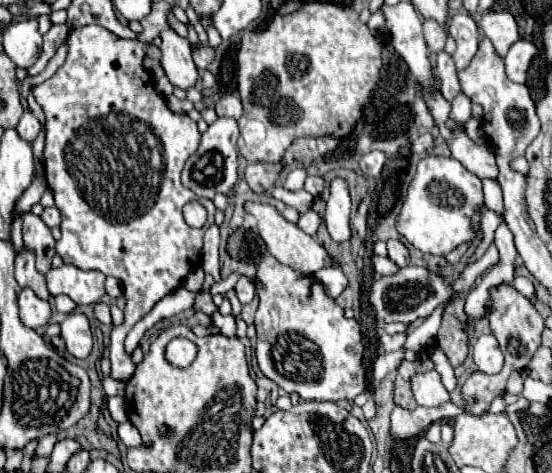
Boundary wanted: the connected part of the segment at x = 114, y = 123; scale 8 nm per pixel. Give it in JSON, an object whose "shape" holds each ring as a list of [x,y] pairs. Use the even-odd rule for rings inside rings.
{"shape":[[[84,25],[80,29],[76,29],[76,33],[70,33],[68,37],[68,57],[64,61],[64,65],[56,71],[54,77],[50,77],[48,81],[36,85],[34,89],[34,97],[38,101],[38,105],[42,107],[44,111],[44,169],[46,169],[46,181],[48,181],[48,189],[52,191],[54,195],[54,203],[56,207],[60,209],[62,213],[62,221],[60,221],[60,233],[62,237],[56,241],[56,255],[60,255],[60,259],[66,263],[66,265],[74,265],[74,267],[80,267],[80,269],[98,269],[106,275],[114,275],[122,281],[122,287],[124,287],[124,295],[128,299],[126,303],[126,309],[124,309],[124,323],[120,327],[114,327],[112,329],[112,343],[110,343],[110,361],[112,361],[112,379],[116,381],[128,381],[136,369],[136,365],[132,363],[132,357],[124,351],[124,339],[128,335],[128,331],[134,327],[134,323],[144,317],[164,295],[176,291],[184,277],[194,271],[198,265],[200,265],[200,251],[202,251],[202,237],[204,237],[204,231],[214,223],[214,203],[210,199],[204,199],[200,195],[196,195],[192,189],[184,187],[182,181],[180,181],[180,173],[182,173],[182,167],[186,163],[186,159],[198,149],[198,143],[200,143],[200,133],[198,133],[198,127],[196,123],[188,117],[188,115],[178,115],[178,113],[172,113],[166,105],[166,99],[160,97],[160,93],[154,89],[154,83],[152,83],[152,77],[144,71],[142,67],[142,61],[144,61],[144,45],[138,41],[138,39],[120,39],[116,35],[112,35],[108,29],[104,29],[102,25]],[[190,199],[198,199],[206,211],[208,211],[208,221],[204,227],[200,229],[194,229],[190,227],[184,217],[182,217],[182,207],[184,203],[188,203]]]}

